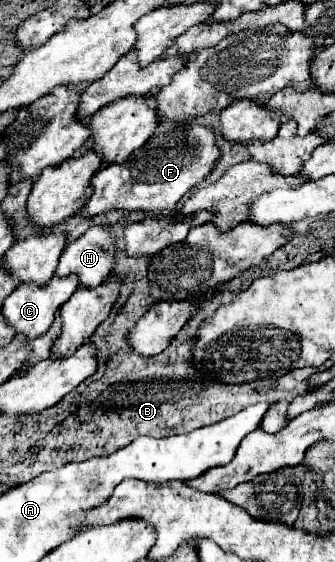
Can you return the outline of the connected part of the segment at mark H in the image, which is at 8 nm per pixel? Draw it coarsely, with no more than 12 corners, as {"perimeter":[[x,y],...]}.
{"perimeter":[[93,226],[63,250],[55,276],[83,288],[109,278],[115,240]]}

